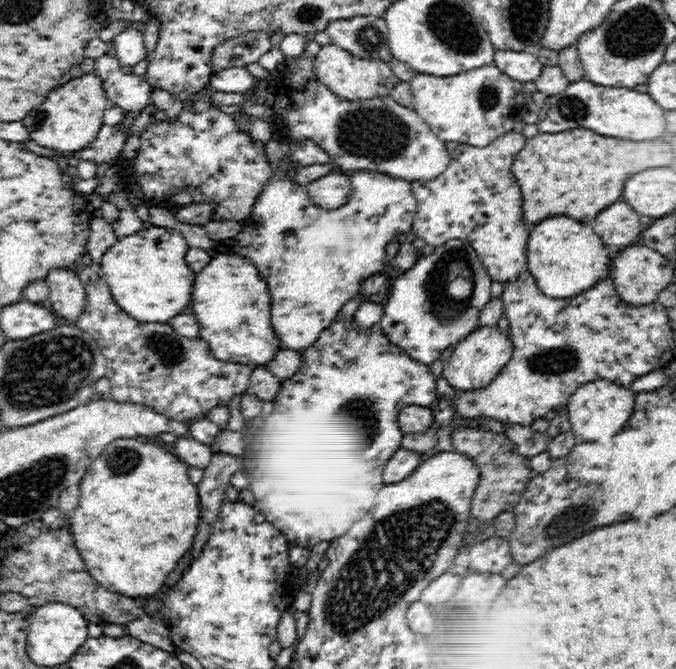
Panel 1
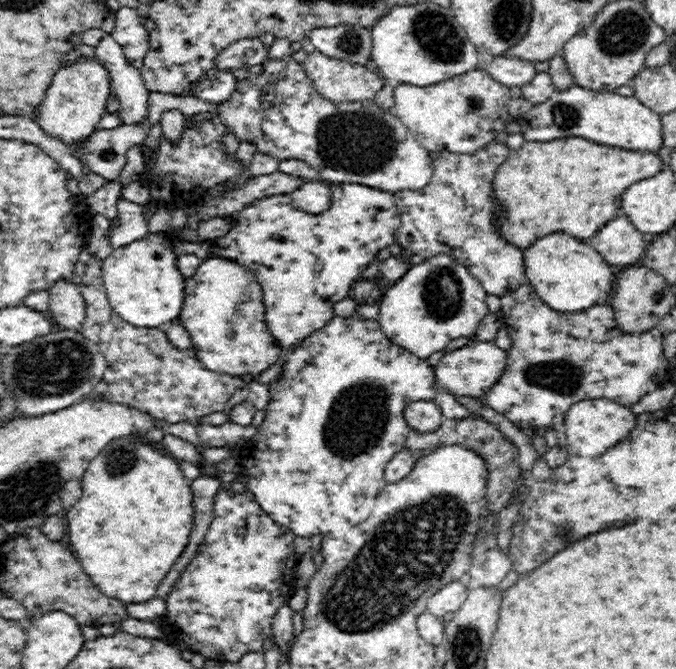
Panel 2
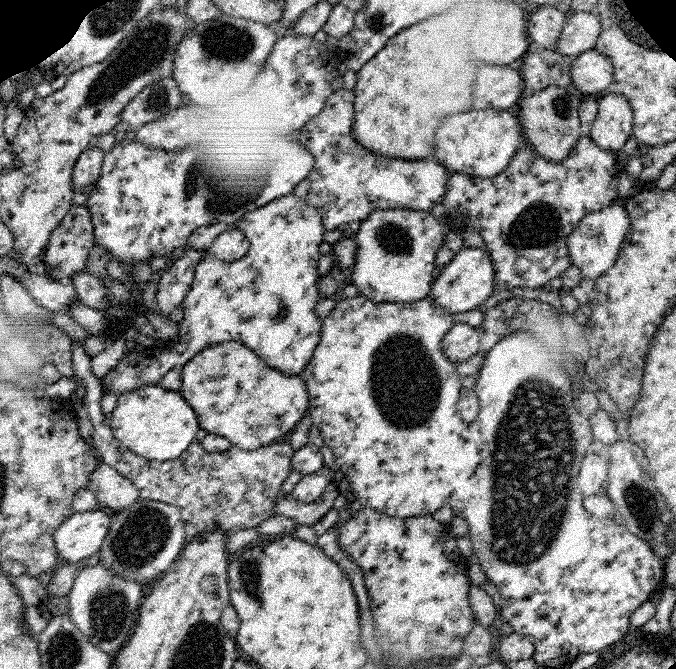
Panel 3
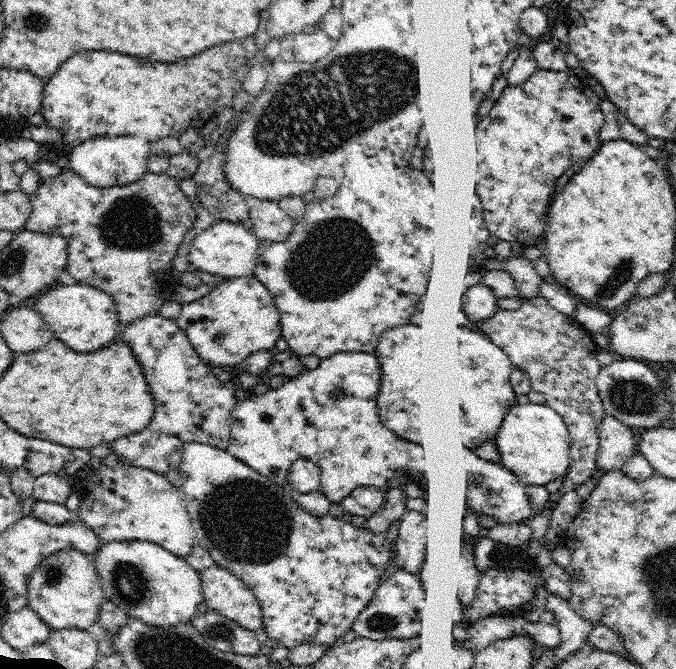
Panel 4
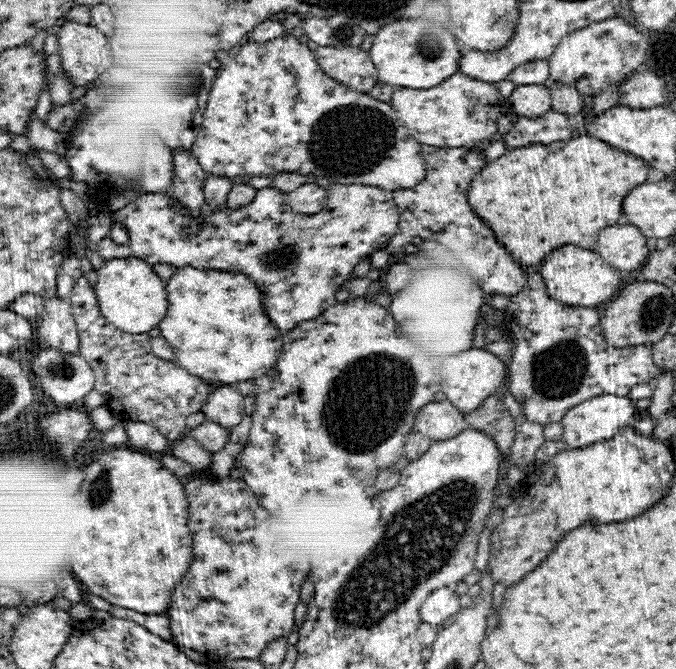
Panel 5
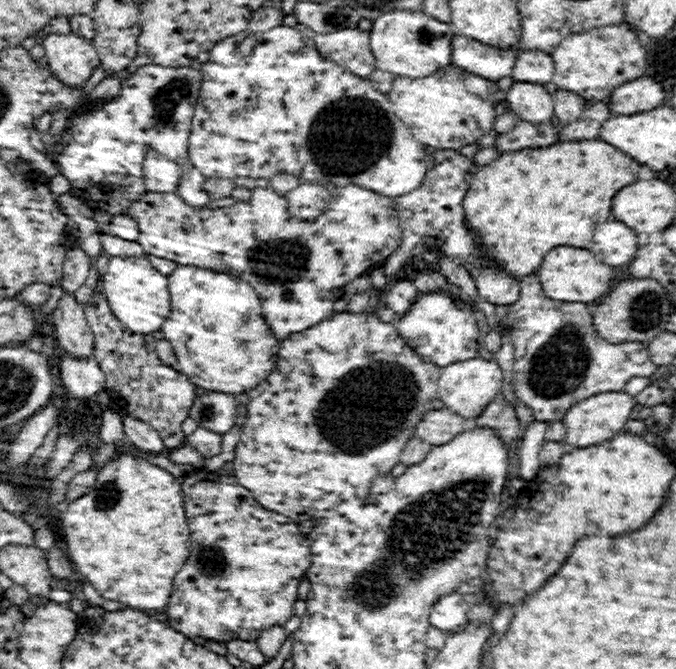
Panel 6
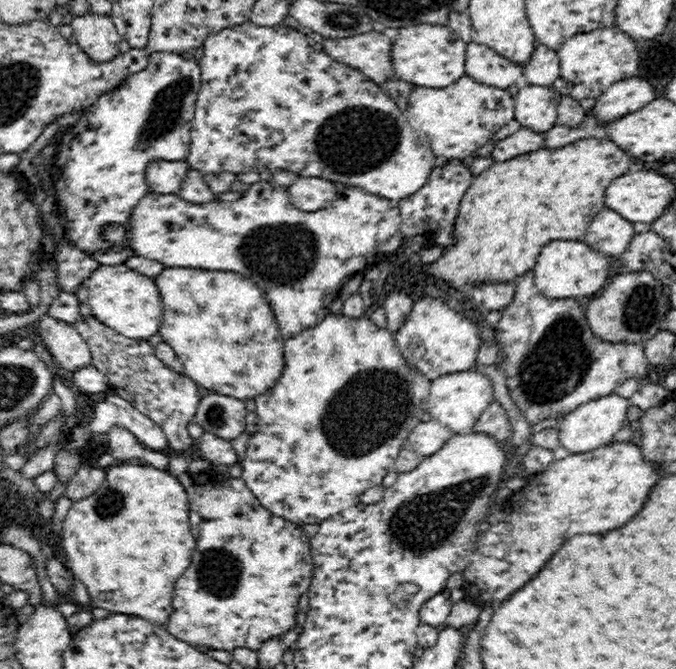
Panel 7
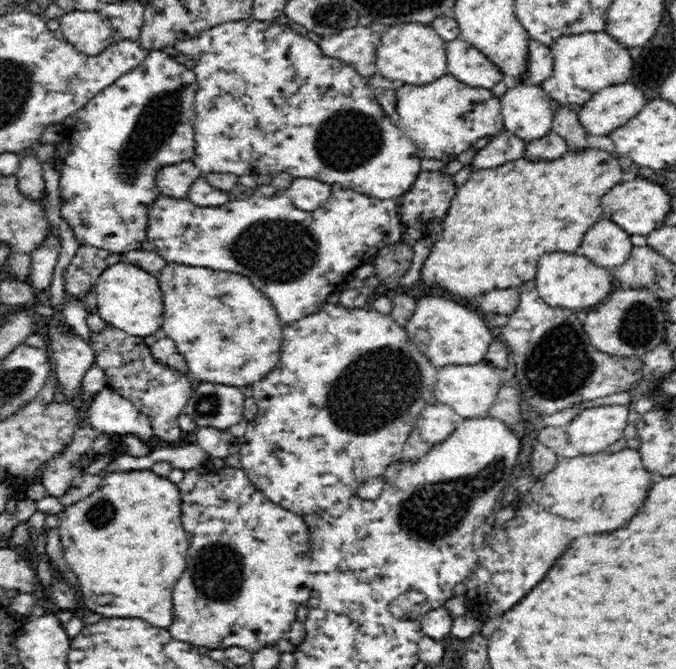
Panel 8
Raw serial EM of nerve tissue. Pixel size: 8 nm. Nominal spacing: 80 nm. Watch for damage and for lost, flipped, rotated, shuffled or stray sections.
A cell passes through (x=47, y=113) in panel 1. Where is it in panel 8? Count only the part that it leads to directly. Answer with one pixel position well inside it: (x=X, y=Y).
(x=85, y=31)

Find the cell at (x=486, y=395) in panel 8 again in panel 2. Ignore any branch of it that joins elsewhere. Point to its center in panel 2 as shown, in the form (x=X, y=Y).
(x=469, y=372)

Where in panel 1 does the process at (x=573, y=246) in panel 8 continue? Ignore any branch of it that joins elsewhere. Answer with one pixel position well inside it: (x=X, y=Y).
(x=572, y=172)

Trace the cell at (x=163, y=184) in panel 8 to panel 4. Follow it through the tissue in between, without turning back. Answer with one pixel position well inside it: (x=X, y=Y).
(x=463, y=579)

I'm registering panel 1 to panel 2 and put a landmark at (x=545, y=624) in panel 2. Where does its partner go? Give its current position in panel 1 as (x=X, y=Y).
(x=539, y=620)

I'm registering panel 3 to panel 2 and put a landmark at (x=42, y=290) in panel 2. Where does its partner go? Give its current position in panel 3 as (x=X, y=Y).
(x=81, y=487)

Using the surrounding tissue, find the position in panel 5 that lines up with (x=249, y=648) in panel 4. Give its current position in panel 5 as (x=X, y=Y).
(x=317, y=32)

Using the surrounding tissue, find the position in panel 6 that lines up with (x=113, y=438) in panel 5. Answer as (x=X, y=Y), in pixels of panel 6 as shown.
(x=121, y=438)

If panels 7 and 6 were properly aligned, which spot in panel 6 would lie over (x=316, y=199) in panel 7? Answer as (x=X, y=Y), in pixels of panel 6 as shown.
(x=312, y=204)

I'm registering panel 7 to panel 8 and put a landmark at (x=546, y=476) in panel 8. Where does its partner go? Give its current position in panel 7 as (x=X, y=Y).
(x=539, y=479)

